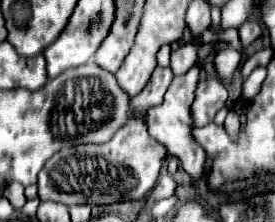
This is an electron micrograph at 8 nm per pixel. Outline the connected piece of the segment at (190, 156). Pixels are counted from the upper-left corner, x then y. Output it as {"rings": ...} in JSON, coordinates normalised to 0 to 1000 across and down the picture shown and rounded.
{"rings":[[[771,185],[771,194],[742,194],[720,212],[720,275],[713,293],[676,329],[676,338],[655,338],[655,347],[633,347],[618,401],[604,410],[604,437],[596,437],[596,464],[545,491],[545,527],[531,527],[538,545],[538,581],[545,581],[545,608],[567,617],[567,635],[596,644],[618,680],[625,707],[640,707],[655,725],[655,743],[669,752],[669,770],[698,797],[698,806],[727,806],[742,788],[742,743],[749,743],[749,680],[735,671],[735,653],[705,626],[698,608],[698,572],[705,572],[705,536],[698,536],[698,455],[705,455],[705,410],[720,392],[720,365],[727,365],[727,302],[742,284],[742,266],[778,239],[778,212],[785,212],[793,185]]]}

